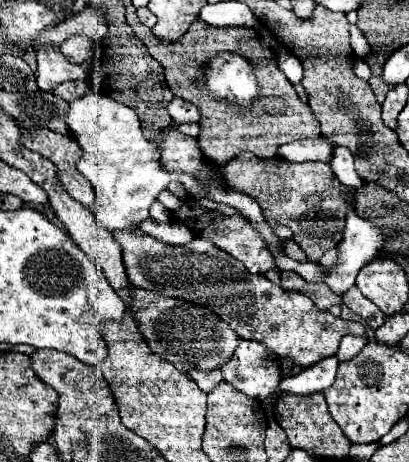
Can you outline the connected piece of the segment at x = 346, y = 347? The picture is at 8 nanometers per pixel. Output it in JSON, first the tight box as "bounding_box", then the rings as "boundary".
{"bounding_box":[336,335,367,360],"boundary":[[[346,335],[340,342],[340,348],[336,352],[338,360],[350,360],[356,356],[367,343],[366,336]]]}

